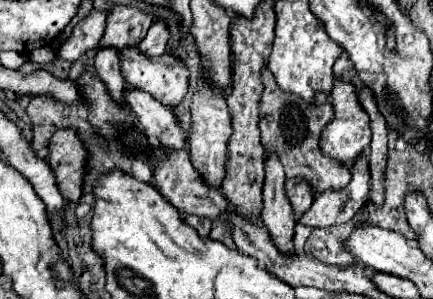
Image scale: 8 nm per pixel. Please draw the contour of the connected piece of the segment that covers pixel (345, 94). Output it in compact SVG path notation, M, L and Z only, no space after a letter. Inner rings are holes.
M342 80L334 82L334 90L330 94L330 104L334 108L334 120L328 128L324 128L324 132L320 136L320 150L324 156L334 158L338 164L350 166L370 146L370 126L368 126L370 118L364 112L364 108L360 106L354 86L346 84Z

